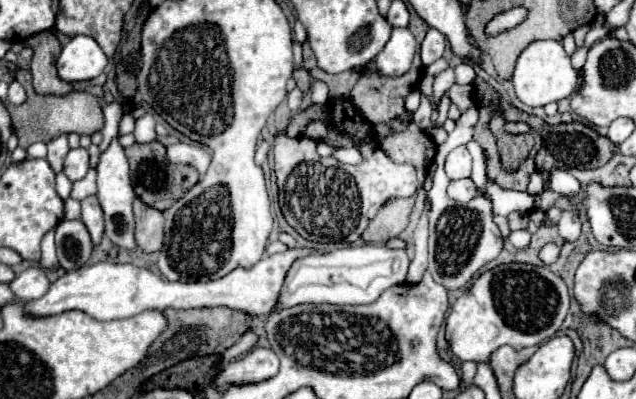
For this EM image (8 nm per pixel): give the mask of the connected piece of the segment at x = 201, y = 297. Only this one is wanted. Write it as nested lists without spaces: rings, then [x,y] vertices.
[[[291,248],[283,254],[263,256],[251,270],[235,268],[227,276],[213,280],[213,282],[167,282],[161,280],[147,268],[137,268],[133,264],[113,264],[113,262],[97,262],[91,266],[81,266],[63,274],[57,282],[51,284],[49,292],[39,300],[31,300],[25,304],[25,310],[31,316],[51,316],[61,314],[65,310],[81,310],[95,320],[117,320],[129,318],[133,314],[145,310],[159,310],[177,308],[213,308],[213,306],[227,306],[231,310],[241,310],[255,316],[269,314],[279,304],[279,294],[287,270],[295,258],[303,258],[307,254],[315,254],[315,248]]]

